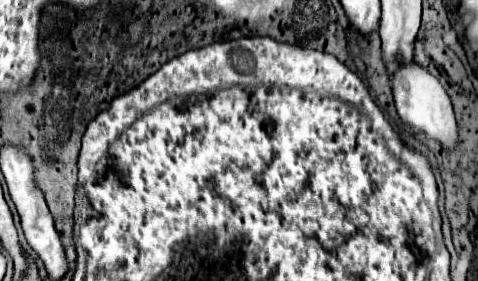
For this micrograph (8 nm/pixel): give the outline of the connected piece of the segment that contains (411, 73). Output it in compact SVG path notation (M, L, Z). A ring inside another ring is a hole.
M418 64L406 66L406 70L398 70L398 74L394 74L392 92L394 92L394 102L396 102L398 116L402 118L402 122L406 126L426 134L428 138L438 142L438 146L442 150L456 148L456 144L458 144L458 126L456 126L454 110L452 110L452 104L450 104L450 98L448 98L446 90L442 88L442 84L432 74L428 74Z

